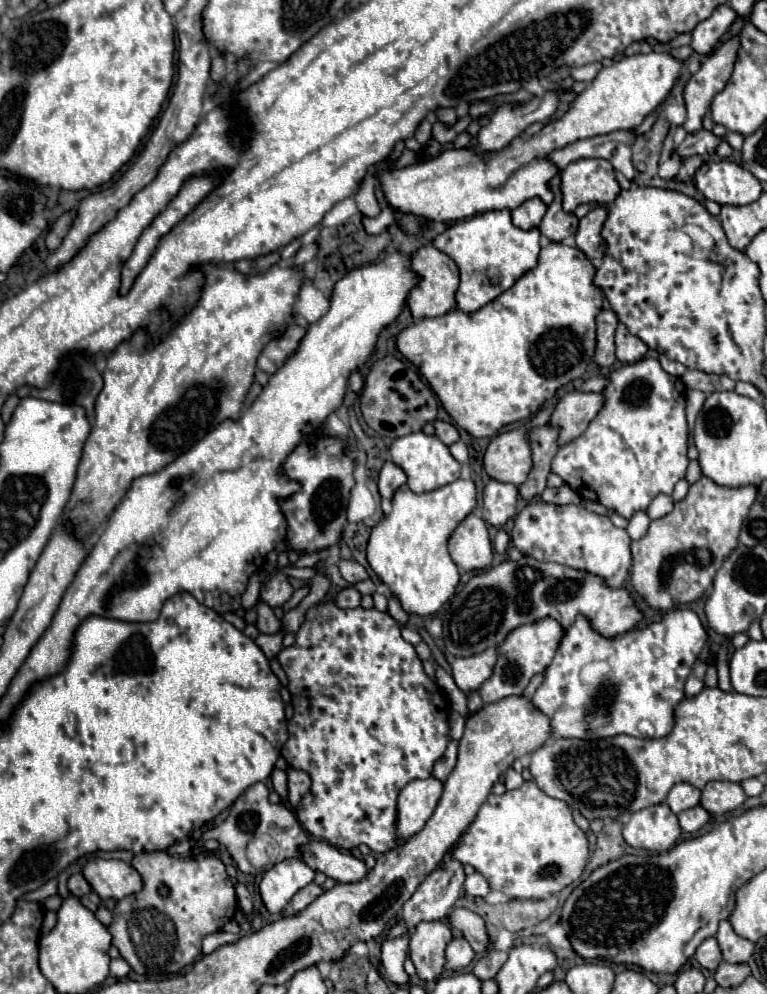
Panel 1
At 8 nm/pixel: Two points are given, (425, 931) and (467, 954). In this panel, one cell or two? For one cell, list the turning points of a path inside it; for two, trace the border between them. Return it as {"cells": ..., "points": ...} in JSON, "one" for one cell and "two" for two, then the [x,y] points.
{"cells":"two","points":[[446,973],[444,968],[445,951],[447,950],[448,944],[453,940],[453,937],[455,935]]}

